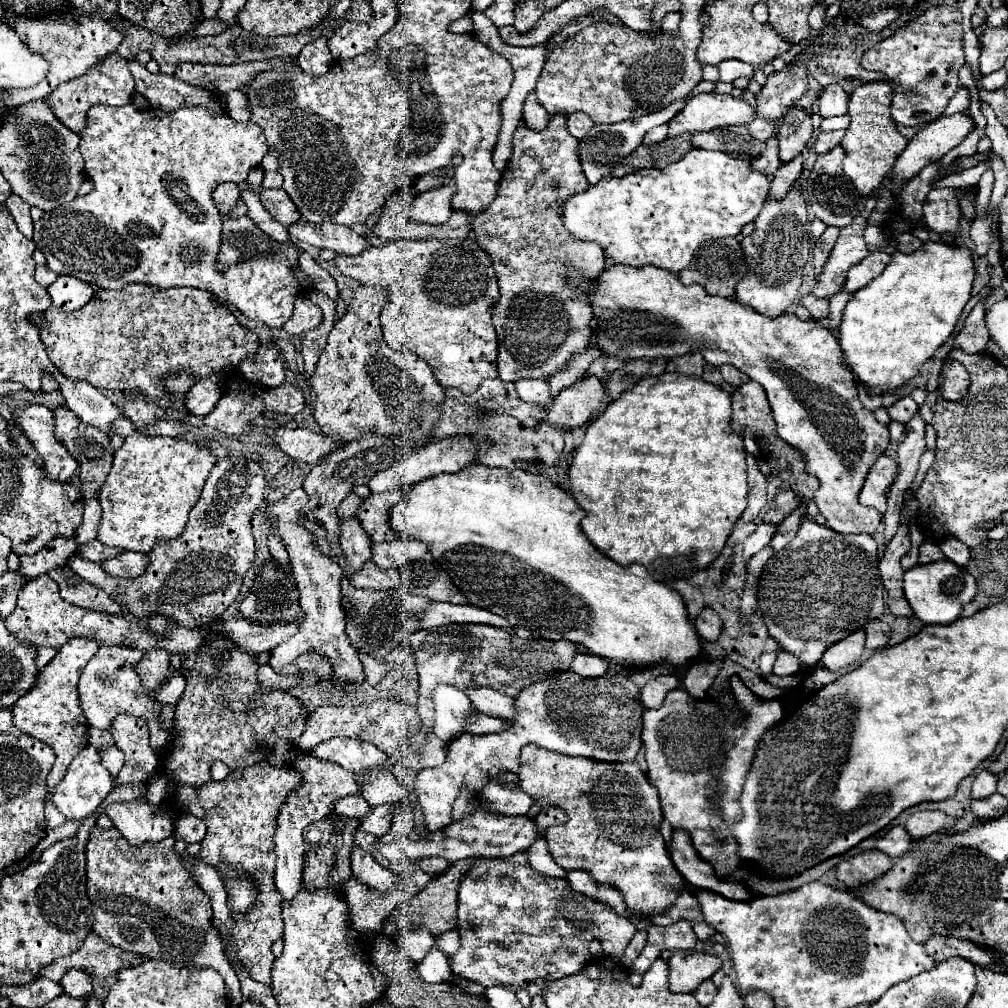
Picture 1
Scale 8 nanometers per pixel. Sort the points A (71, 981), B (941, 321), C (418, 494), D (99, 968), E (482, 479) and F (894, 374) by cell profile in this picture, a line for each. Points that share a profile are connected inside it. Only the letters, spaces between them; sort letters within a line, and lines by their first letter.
A
B F
C E
D

